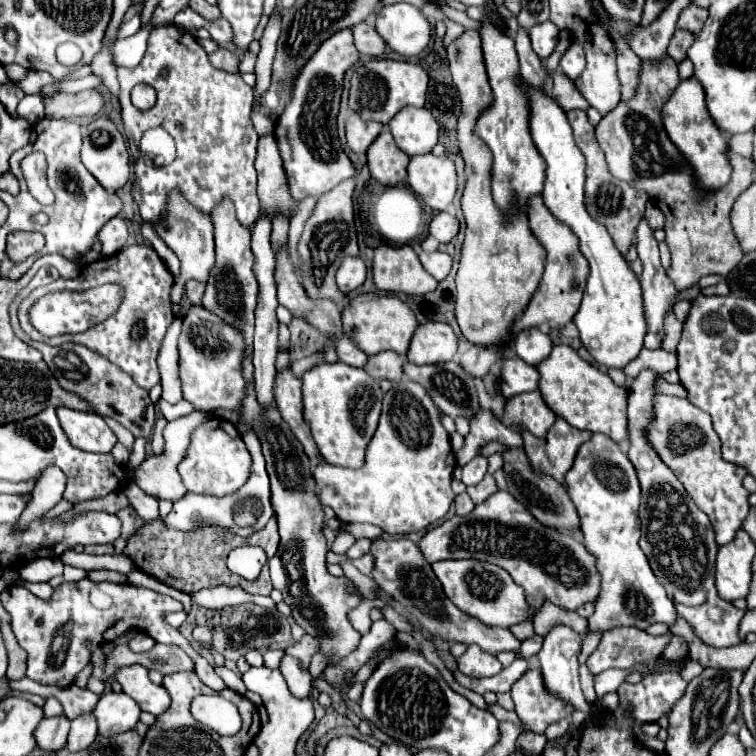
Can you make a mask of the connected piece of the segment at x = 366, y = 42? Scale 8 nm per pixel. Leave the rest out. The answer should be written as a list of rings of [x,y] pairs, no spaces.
[[[370,22],[356,24],[352,28],[352,34],[354,34],[354,46],[362,56],[382,56],[384,54],[386,44]]]

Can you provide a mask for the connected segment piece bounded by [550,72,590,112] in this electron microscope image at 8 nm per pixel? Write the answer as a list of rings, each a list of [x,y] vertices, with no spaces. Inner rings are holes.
[[[554,72],[552,78],[554,78],[554,88],[552,88],[550,96],[562,106],[562,110],[568,112],[568,110],[574,110],[574,108],[578,108],[578,110],[588,110],[590,108],[590,104],[576,90],[572,80],[564,78],[564,74],[560,74],[560,72]]]

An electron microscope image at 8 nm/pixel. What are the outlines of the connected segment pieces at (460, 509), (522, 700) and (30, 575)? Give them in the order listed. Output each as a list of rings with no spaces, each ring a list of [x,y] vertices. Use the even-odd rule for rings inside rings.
[[[466,492],[456,496],[456,512],[458,514],[468,514],[472,508],[474,508],[474,502],[472,502],[472,498]]]
[[[530,668],[528,674],[522,674],[522,678],[514,682],[512,700],[516,704],[516,714],[526,724],[526,730],[536,734],[544,734],[548,724],[568,718],[574,710],[546,692],[538,668]]]
[[[36,558],[20,566],[20,578],[24,582],[48,582],[54,576],[62,576],[64,564],[58,558]]]

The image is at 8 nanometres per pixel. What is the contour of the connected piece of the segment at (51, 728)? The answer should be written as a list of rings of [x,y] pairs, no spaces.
[[[56,716],[56,718],[44,718],[36,732],[36,744],[40,750],[48,750],[48,752],[56,752],[62,750],[66,746],[66,736],[70,730],[70,720],[66,716]]]

